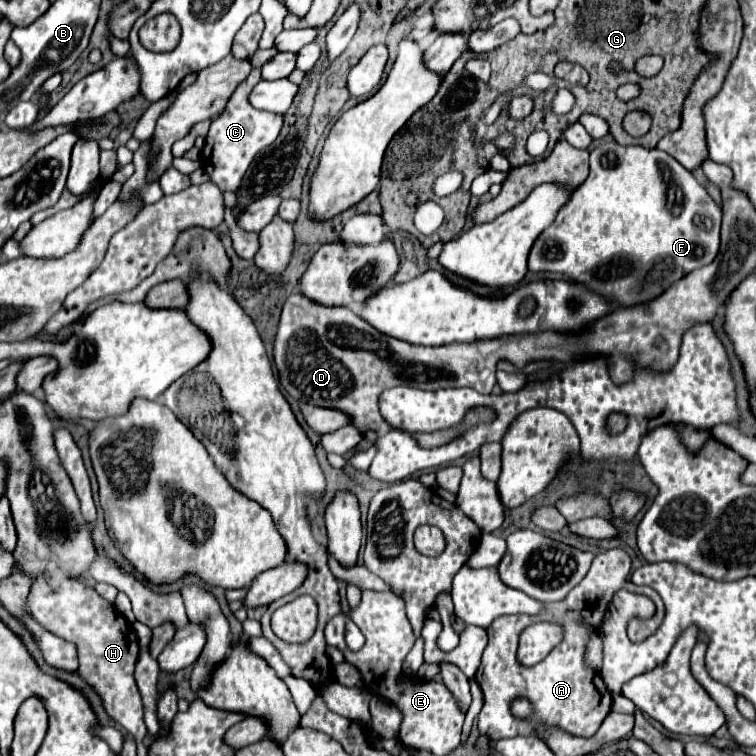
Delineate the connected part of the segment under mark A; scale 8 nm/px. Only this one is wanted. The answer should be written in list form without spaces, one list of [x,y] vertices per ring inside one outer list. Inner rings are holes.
[[[613,548],[609,552],[597,554],[587,576],[567,594],[561,602],[545,604],[543,610],[535,616],[529,614],[513,614],[513,616],[499,616],[491,622],[487,628],[489,644],[483,652],[481,666],[475,674],[477,684],[483,690],[485,702],[483,710],[477,716],[477,728],[481,734],[489,736],[493,742],[501,738],[513,738],[513,736],[537,736],[539,726],[555,726],[563,732],[569,732],[573,736],[589,738],[597,732],[597,728],[603,724],[605,716],[611,712],[611,692],[607,690],[603,678],[593,672],[585,662],[587,644],[591,638],[591,632],[599,632],[601,624],[605,620],[605,612],[613,600],[613,594],[621,588],[630,592],[648,596],[655,602],[657,612],[648,620],[634,619],[630,626],[630,638],[633,642],[643,642],[647,636],[651,636],[665,616],[665,606],[661,596],[648,586],[633,586],[627,578],[631,572],[631,558],[621,548]],[[539,620],[555,620],[565,626],[565,638],[563,642],[549,652],[549,656],[535,664],[535,666],[523,666],[517,664],[517,640],[525,626],[539,622]],[[525,698],[531,702],[533,712],[527,720],[517,718],[511,714],[509,706],[513,700]]]

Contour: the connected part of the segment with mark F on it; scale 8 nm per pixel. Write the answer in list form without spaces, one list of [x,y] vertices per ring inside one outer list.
[[[605,140],[603,144],[599,144],[593,152],[591,152],[591,172],[587,176],[587,180],[573,192],[571,200],[559,210],[557,214],[559,218],[545,230],[541,232],[541,236],[535,240],[531,252],[529,252],[529,270],[531,272],[559,272],[565,274],[571,280],[579,280],[583,284],[587,284],[589,288],[601,292],[607,298],[615,298],[619,300],[623,306],[633,306],[633,304],[641,304],[641,302],[649,302],[651,298],[659,296],[667,286],[671,286],[673,282],[677,282],[681,276],[685,276],[687,272],[701,268],[709,262],[715,260],[717,252],[719,252],[719,228],[721,228],[721,208],[715,206],[715,202],[709,198],[707,190],[697,184],[697,180],[693,178],[693,174],[683,168],[675,158],[671,158],[669,154],[661,152],[661,150],[647,150],[643,146],[621,146],[615,140]]]

